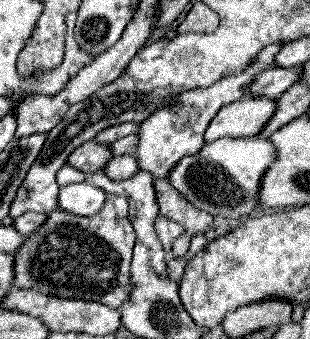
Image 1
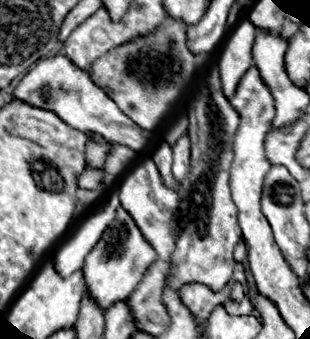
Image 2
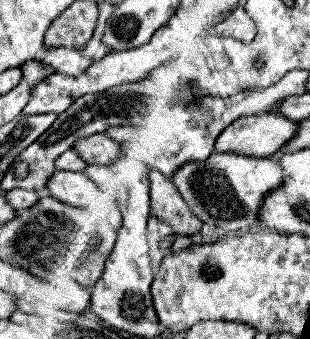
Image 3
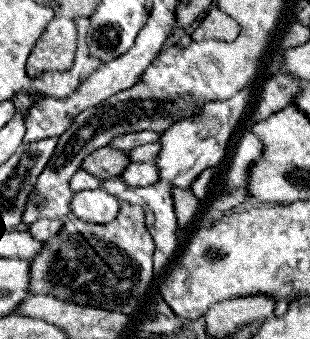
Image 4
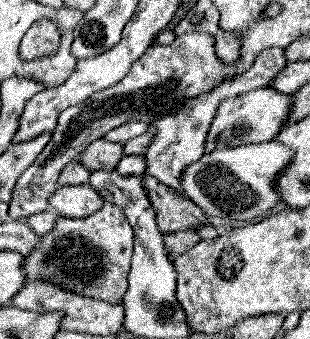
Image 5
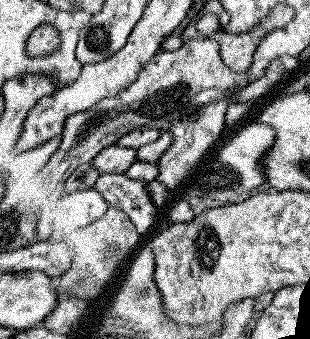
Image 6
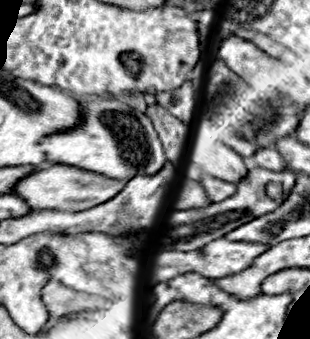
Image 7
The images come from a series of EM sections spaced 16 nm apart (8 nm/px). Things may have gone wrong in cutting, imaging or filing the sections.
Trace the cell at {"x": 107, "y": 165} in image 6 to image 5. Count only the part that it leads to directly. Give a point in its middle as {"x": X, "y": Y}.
{"x": 101, "y": 155}

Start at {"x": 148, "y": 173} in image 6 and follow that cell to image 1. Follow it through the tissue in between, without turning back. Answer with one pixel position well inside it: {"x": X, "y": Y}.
{"x": 120, "y": 169}

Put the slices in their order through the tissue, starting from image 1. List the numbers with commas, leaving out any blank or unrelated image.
1, 4, 3, 7, 5, 2, 6

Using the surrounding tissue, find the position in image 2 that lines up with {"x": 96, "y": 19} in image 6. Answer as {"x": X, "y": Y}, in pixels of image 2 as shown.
{"x": 298, "y": 205}

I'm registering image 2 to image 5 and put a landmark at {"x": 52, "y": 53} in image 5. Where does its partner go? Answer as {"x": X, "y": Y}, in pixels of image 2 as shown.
{"x": 294, "y": 151}

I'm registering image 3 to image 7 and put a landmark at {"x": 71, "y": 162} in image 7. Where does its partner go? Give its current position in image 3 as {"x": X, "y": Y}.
{"x": 261, "y": 163}

